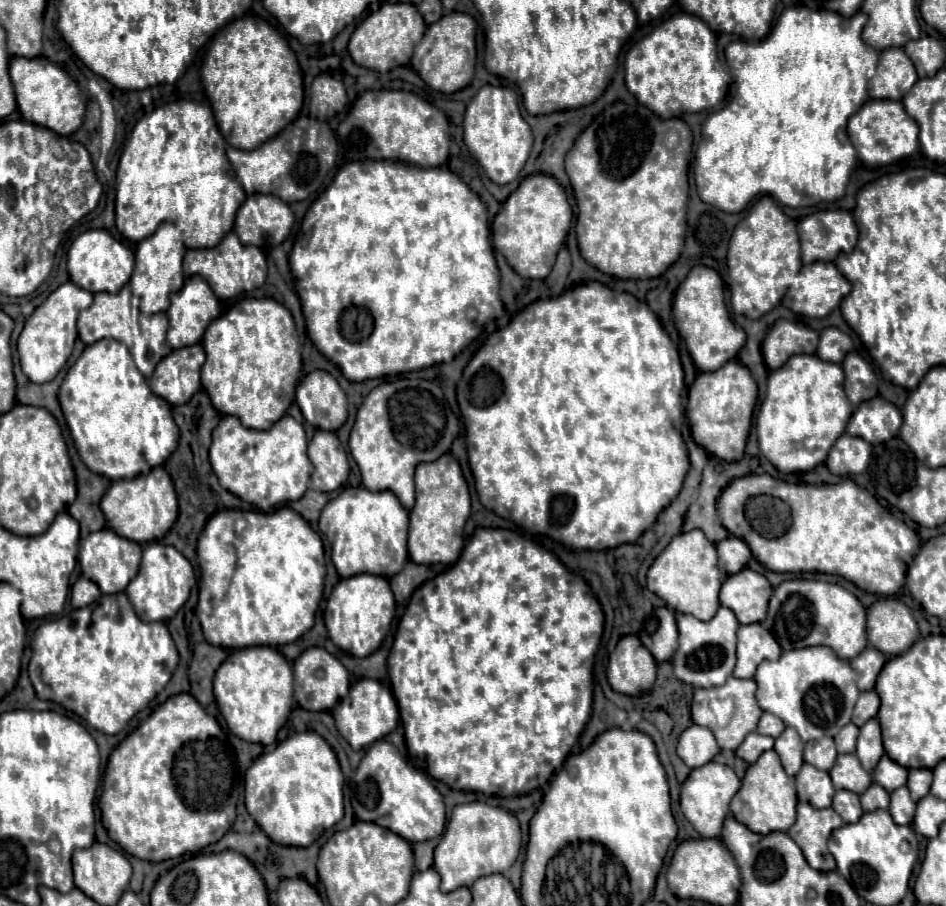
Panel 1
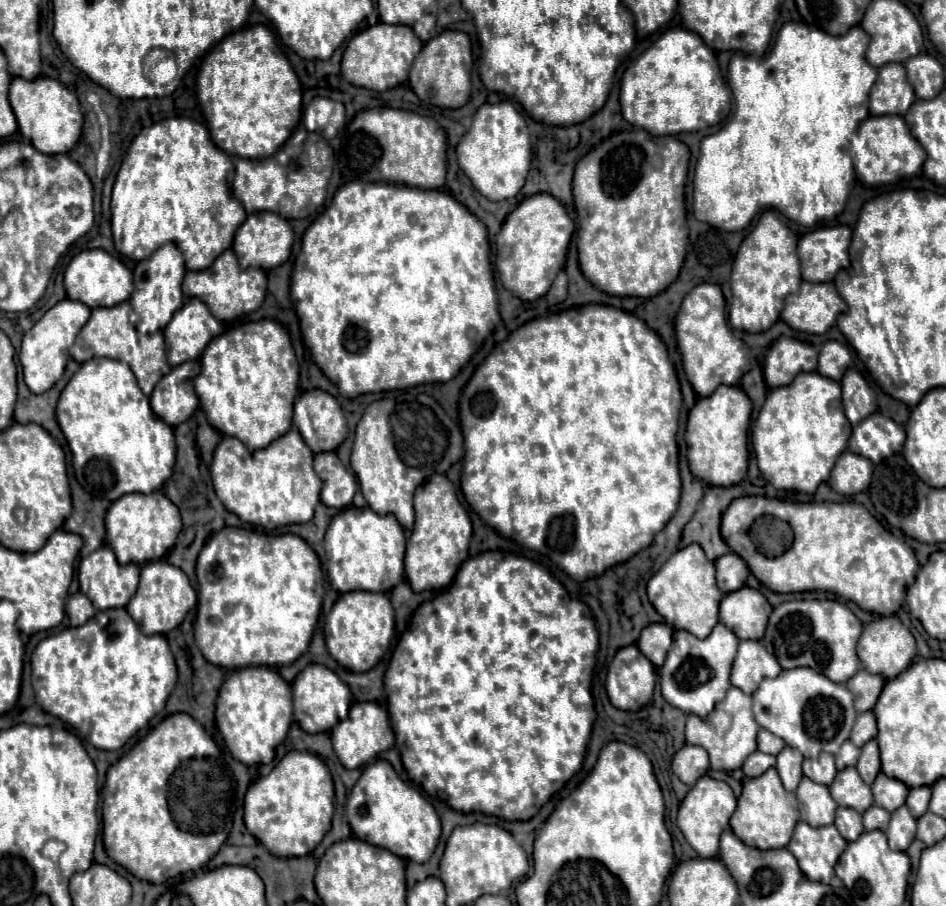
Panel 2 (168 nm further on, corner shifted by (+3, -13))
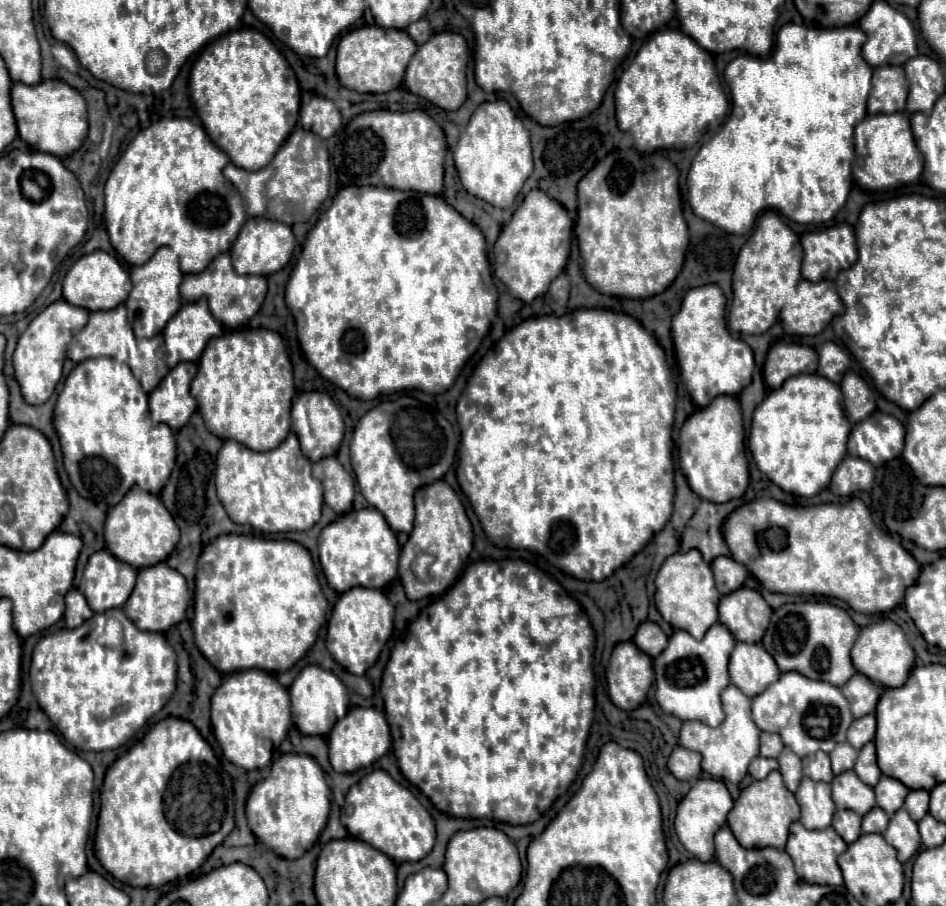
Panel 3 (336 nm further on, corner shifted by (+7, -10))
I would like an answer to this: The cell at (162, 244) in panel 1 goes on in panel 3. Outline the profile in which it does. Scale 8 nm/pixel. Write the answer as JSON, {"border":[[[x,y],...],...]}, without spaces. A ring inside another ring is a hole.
{"border":[[[159,247],[155,251],[155,255],[145,265],[137,265],[131,269],[133,289],[125,301],[125,309],[127,309],[127,333],[125,333],[127,361],[137,359],[137,339],[151,339],[153,335],[163,337],[165,323],[181,307],[181,295],[179,295],[181,279],[183,279],[183,273],[179,269],[179,257],[169,247]]]}

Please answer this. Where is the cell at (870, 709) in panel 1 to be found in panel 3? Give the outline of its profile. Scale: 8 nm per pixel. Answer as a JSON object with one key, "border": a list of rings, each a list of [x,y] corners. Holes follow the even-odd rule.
{"border":[[[867,715],[867,717],[859,717],[851,723],[851,729],[847,731],[847,741],[855,747],[861,749],[865,743],[873,741],[875,737],[875,717]]]}

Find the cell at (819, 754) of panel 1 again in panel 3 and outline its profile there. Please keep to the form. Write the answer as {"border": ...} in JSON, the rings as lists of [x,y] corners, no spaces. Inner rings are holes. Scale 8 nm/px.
{"border":[[[819,751],[815,755],[809,755],[803,759],[803,775],[813,779],[813,781],[823,781],[829,783],[833,779],[833,771],[831,771],[831,761],[829,755]]]}

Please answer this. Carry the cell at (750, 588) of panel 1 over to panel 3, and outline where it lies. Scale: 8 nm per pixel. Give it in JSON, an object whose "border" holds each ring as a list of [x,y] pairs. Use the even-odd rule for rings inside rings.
{"border":[[[737,589],[719,603],[719,623],[723,623],[737,641],[759,643],[773,609],[765,603],[761,593],[753,589]]]}

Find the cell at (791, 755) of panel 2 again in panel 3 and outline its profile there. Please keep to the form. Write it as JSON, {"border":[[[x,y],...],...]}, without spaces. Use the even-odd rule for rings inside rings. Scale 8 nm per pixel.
{"border":[[[785,747],[783,753],[777,757],[777,761],[779,761],[779,771],[783,775],[785,787],[789,791],[795,791],[799,781],[801,781],[801,777],[803,777],[801,775],[801,759],[789,747]]]}

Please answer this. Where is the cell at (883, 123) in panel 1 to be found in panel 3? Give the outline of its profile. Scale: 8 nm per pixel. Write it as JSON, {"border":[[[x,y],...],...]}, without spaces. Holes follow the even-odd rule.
{"border":[[[907,113],[867,115],[855,127],[855,163],[853,177],[869,191],[889,189],[915,181],[923,171],[923,153],[919,153]]]}

